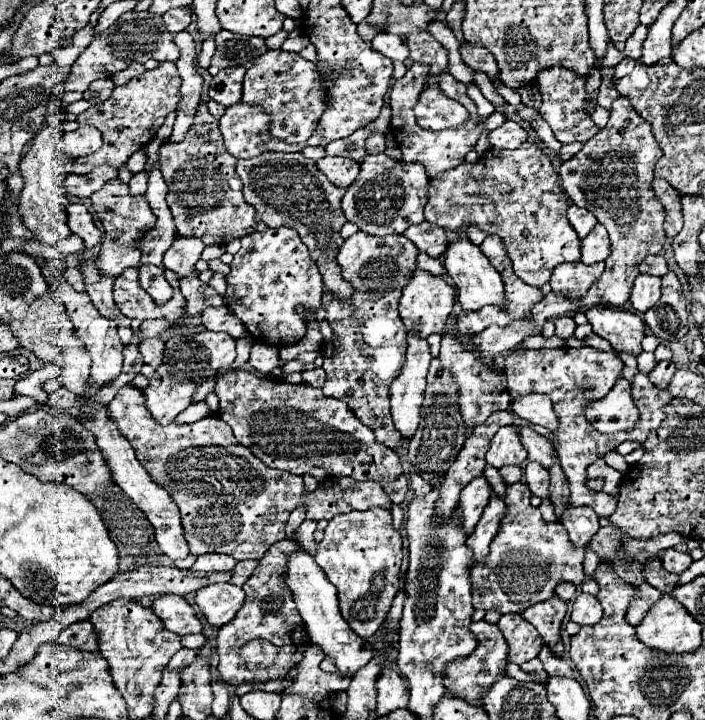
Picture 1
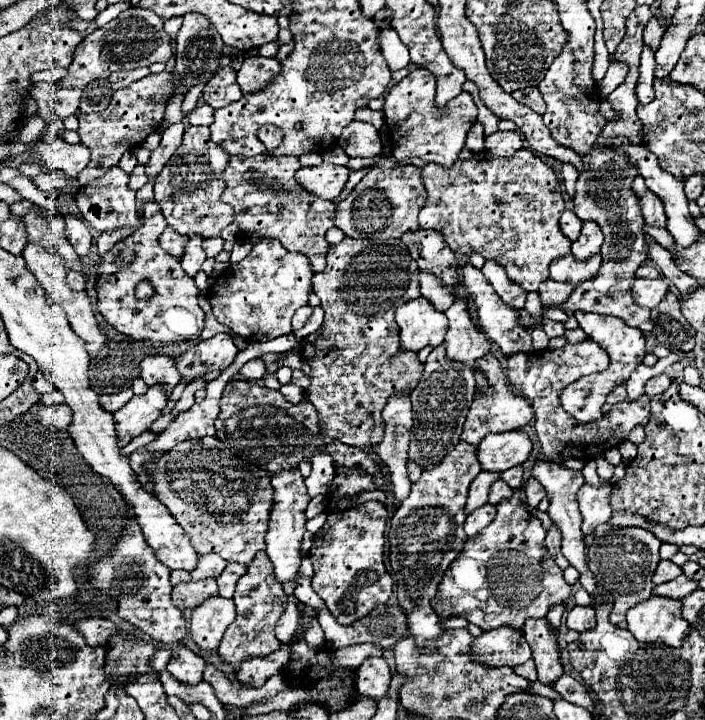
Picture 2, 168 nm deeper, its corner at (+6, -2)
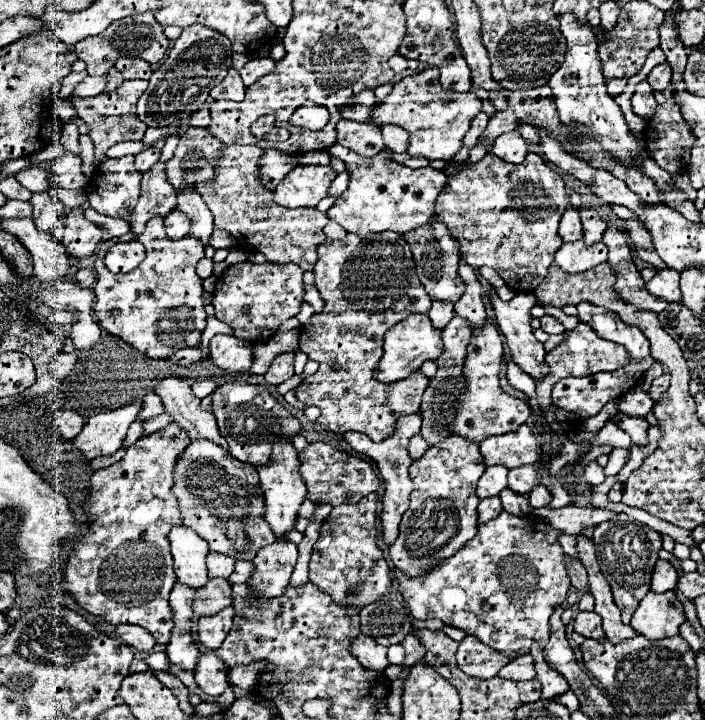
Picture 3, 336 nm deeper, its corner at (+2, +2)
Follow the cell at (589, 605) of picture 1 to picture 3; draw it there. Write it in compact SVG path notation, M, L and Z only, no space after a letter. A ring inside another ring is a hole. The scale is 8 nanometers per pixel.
M580 611L578 617L574 619L574 631L596 641L604 641L604 631L602 631L602 621L594 611Z

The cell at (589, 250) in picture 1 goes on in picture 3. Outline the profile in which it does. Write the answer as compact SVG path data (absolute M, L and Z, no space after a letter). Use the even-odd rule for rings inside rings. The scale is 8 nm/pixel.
M580 209L580 217L582 217L582 229L584 229L584 241L596 243L602 239L604 231L606 231L606 223L604 219L598 215L596 209Z

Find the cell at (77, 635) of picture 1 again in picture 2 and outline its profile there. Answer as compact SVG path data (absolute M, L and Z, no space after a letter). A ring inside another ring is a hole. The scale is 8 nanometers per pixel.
M78 619L74 623L76 631L86 639L88 645L104 645L114 633L118 633L116 625L110 619Z

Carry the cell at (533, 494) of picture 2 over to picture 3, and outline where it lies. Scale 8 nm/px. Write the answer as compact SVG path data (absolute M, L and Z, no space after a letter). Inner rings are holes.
M536 485L530 493L528 493L528 501L532 507L548 507L552 501L550 491L544 485Z

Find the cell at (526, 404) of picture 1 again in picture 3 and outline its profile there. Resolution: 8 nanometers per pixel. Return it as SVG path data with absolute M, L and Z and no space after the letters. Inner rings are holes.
M486 319L486 323L480 329L472 331L472 339L468 345L468 353L466 353L466 363L464 363L464 387L466 393L462 395L462 405L456 415L454 421L448 425L448 429L468 441L484 441L486 437L492 435L504 435L508 431L516 431L522 423L526 423L526 419L530 417L530 405L518 397L510 397L508 393L502 391L500 383L498 383L498 371L500 371L500 361L502 361L502 337L500 331L496 329L496 325Z

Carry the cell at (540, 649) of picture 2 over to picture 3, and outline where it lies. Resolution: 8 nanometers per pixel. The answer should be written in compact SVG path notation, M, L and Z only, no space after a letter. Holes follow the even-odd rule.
M532 645L532 659L534 659L534 669L536 669L536 679L542 685L542 699L554 699L562 693L568 691L568 683L564 681L564 677L560 677L560 673L556 673L546 661L540 649L536 649L536 645Z

